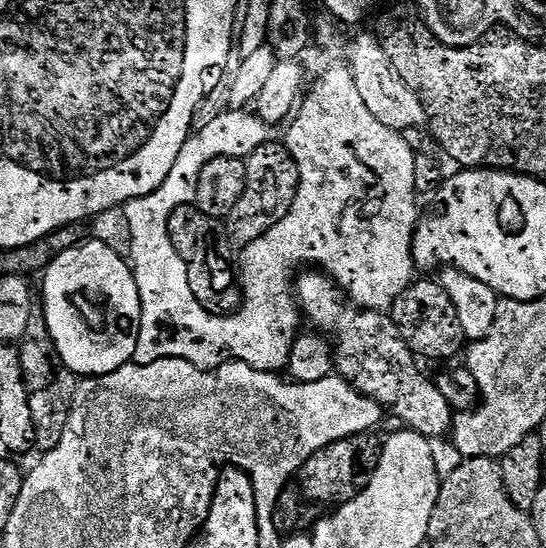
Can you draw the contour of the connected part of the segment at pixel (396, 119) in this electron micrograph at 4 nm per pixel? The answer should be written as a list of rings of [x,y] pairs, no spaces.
[[[374,35],[359,36],[351,44],[351,61],[349,67],[353,74],[353,82],[357,82],[357,90],[364,100],[365,106],[369,106],[369,112],[385,126],[396,130],[407,130],[403,128],[419,128],[427,124],[427,111],[425,106],[419,101],[419,96],[411,87],[397,74],[389,54],[383,49],[383,44]]]

